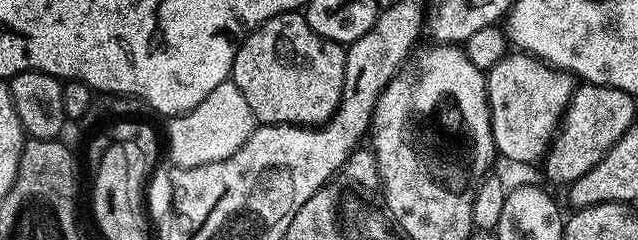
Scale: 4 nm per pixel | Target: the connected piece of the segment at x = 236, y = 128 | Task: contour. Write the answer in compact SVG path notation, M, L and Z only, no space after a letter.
M228 79L217 83L197 107L193 107L181 117L170 118L167 129L167 145L171 148L171 165L177 169L192 169L207 163L217 163L229 159L249 139L257 122L245 95Z

